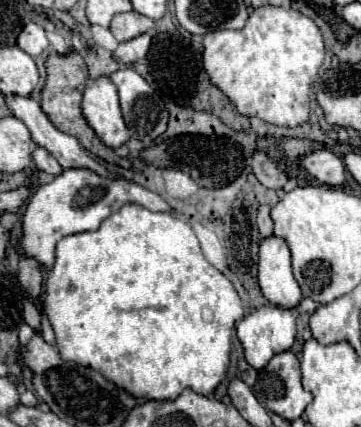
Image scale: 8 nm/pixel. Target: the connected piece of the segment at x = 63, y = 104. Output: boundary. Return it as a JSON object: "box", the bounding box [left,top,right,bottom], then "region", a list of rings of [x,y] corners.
{"box":[41,50,131,168],"region":[[[75,50],[67,52],[67,54],[49,54],[45,60],[45,68],[47,68],[47,80],[41,90],[41,110],[47,114],[47,118],[53,122],[53,126],[69,136],[75,136],[83,148],[87,148],[95,156],[103,158],[105,162],[117,164],[123,168],[131,168],[131,162],[127,158],[117,156],[111,148],[107,148],[105,144],[99,142],[99,138],[95,136],[95,132],[89,128],[87,120],[81,114],[81,98],[83,98],[85,80],[87,80],[87,64],[83,62],[83,58]]]}

